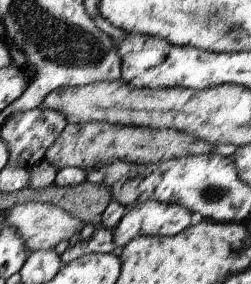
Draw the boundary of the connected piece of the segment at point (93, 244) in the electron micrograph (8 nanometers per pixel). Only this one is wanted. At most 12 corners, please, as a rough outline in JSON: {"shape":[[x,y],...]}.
{"shape":[[98,225],[88,241],[69,245],[63,265],[89,253],[116,249],[114,230]]}

